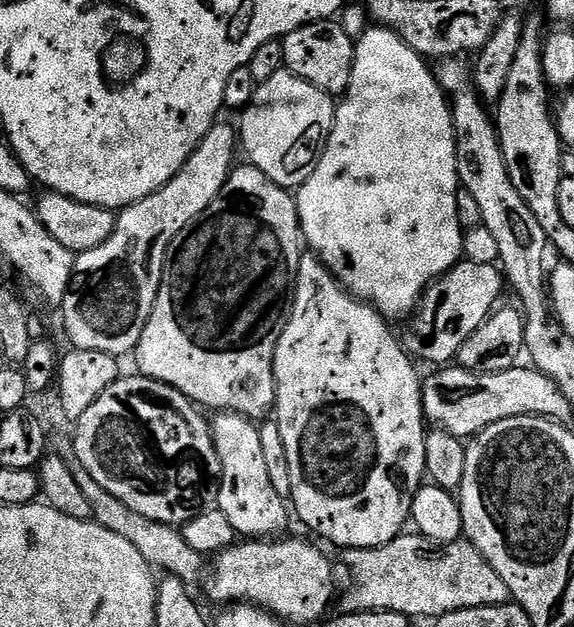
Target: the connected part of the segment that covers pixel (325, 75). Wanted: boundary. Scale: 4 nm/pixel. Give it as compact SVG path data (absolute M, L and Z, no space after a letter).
M336 20L311 22L294 32L284 35L284 65L302 80L314 84L333 96L343 96L352 85L352 69L356 55L356 42L347 35Z

